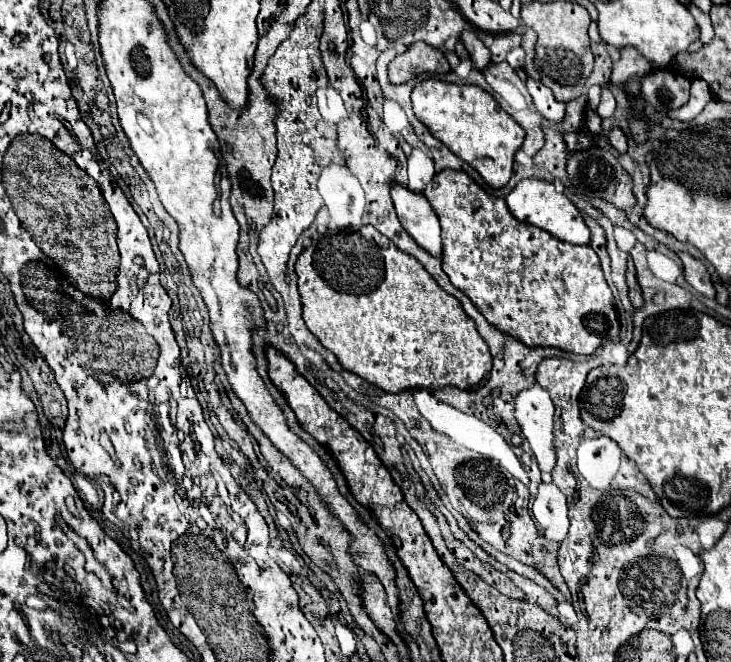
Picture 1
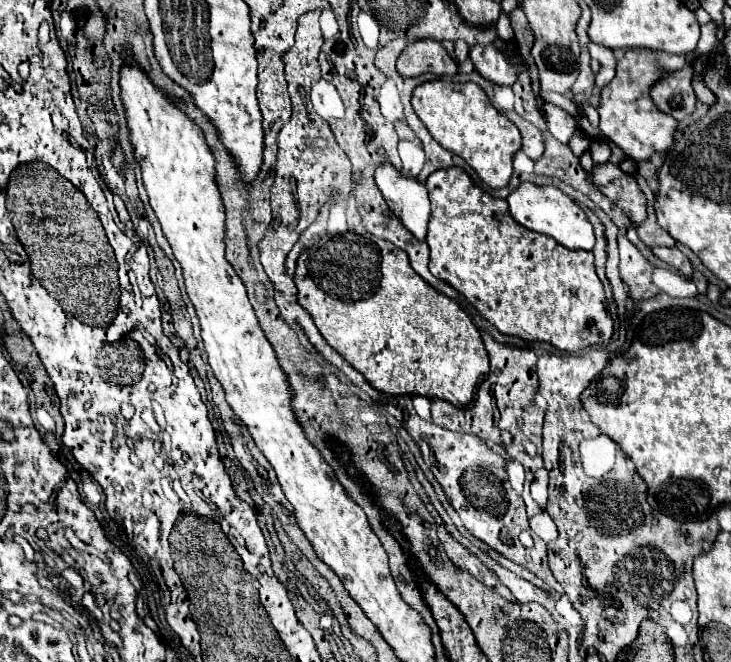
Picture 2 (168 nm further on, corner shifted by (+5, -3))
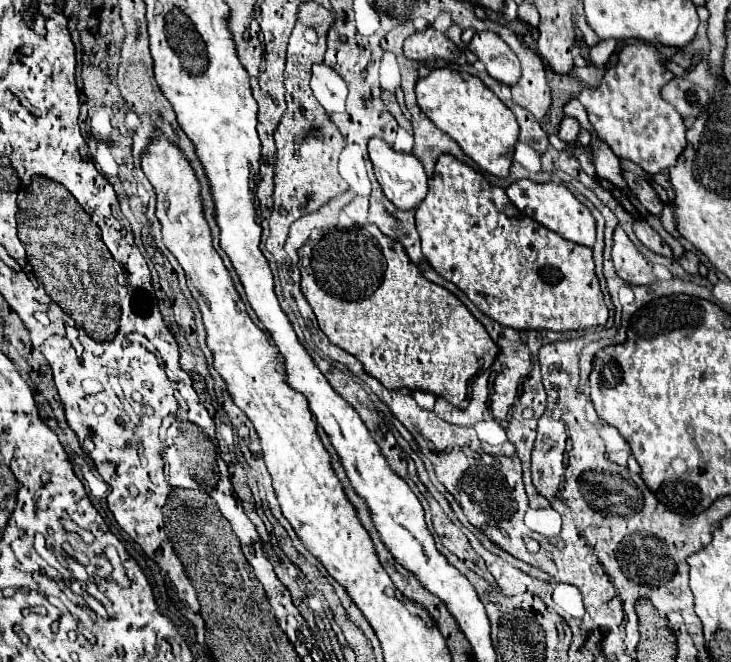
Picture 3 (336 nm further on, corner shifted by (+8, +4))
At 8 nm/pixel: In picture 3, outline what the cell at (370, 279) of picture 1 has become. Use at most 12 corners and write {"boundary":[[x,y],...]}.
{"boundary":[[375,224],[299,248],[323,334],[467,408],[499,352]]}

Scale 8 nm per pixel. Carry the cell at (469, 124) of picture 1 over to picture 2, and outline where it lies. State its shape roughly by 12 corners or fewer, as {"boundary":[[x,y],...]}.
{"boundary":[[476,83],[414,89],[430,135],[506,187],[518,127]]}

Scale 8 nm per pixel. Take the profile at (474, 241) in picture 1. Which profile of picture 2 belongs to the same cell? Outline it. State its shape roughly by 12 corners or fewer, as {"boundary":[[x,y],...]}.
{"boundary":[[462,167],[426,181],[430,271],[500,333],[612,337],[590,251]]}

